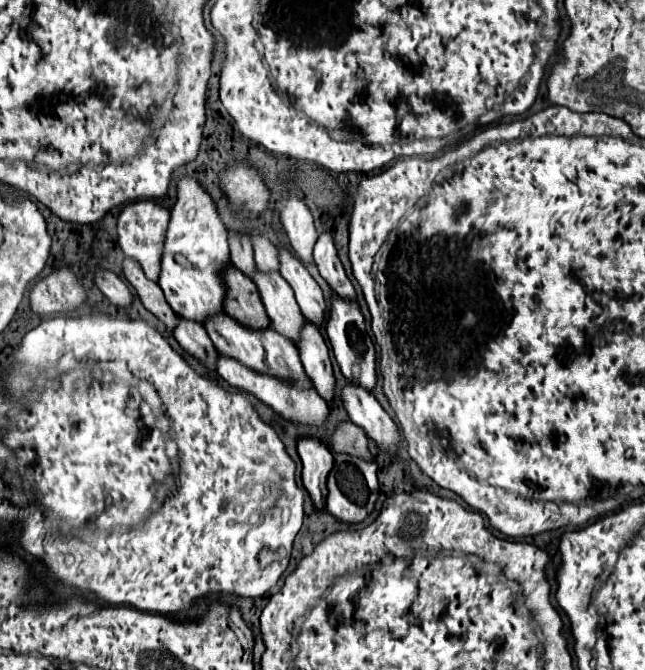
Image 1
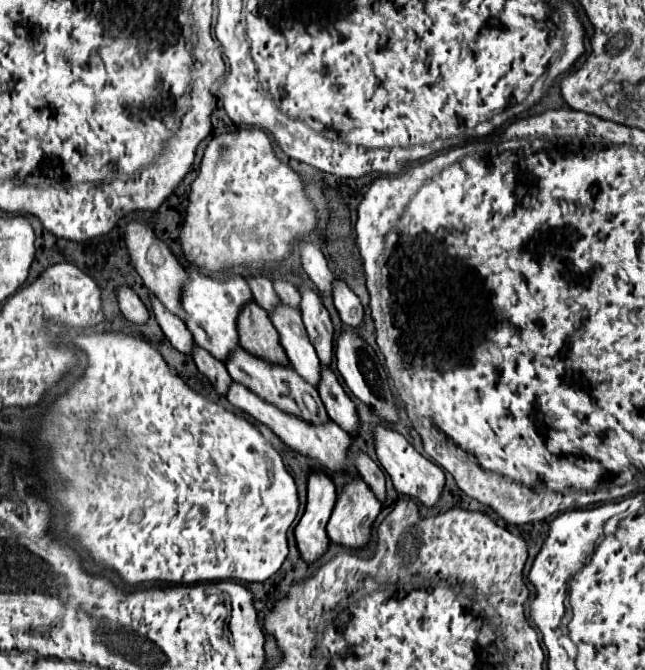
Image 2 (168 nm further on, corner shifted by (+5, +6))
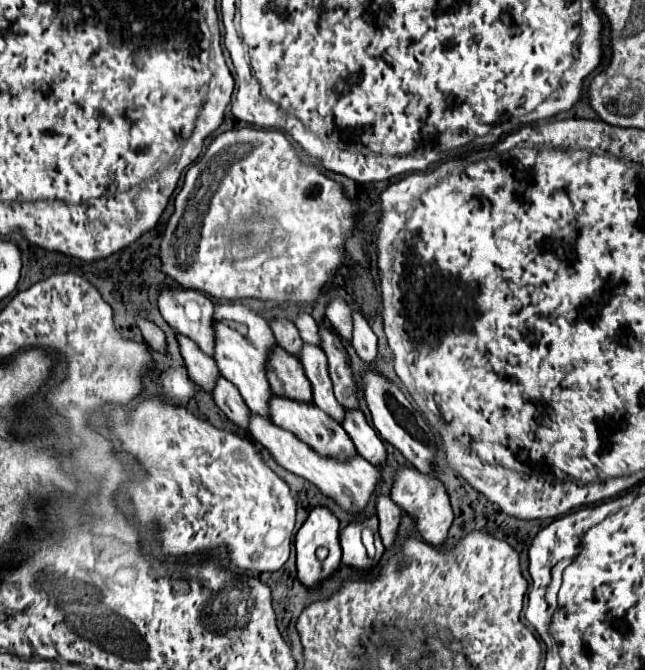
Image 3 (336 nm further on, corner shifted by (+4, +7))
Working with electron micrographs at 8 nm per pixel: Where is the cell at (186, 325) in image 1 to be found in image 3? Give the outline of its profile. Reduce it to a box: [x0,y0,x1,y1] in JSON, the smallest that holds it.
[213,376,247,430]

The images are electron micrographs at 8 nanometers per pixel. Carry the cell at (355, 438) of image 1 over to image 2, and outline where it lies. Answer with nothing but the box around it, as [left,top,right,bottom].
[356,453,386,503]

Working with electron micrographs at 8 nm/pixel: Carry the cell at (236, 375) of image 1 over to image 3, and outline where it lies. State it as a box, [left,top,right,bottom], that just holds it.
[249,412,381,514]

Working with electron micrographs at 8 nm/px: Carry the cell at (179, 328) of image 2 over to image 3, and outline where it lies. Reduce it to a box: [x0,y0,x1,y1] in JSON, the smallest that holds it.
[175,332,219,392]

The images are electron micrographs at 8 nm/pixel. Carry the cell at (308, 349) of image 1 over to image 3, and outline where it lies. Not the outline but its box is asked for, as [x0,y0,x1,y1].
[341,408,385,466]

